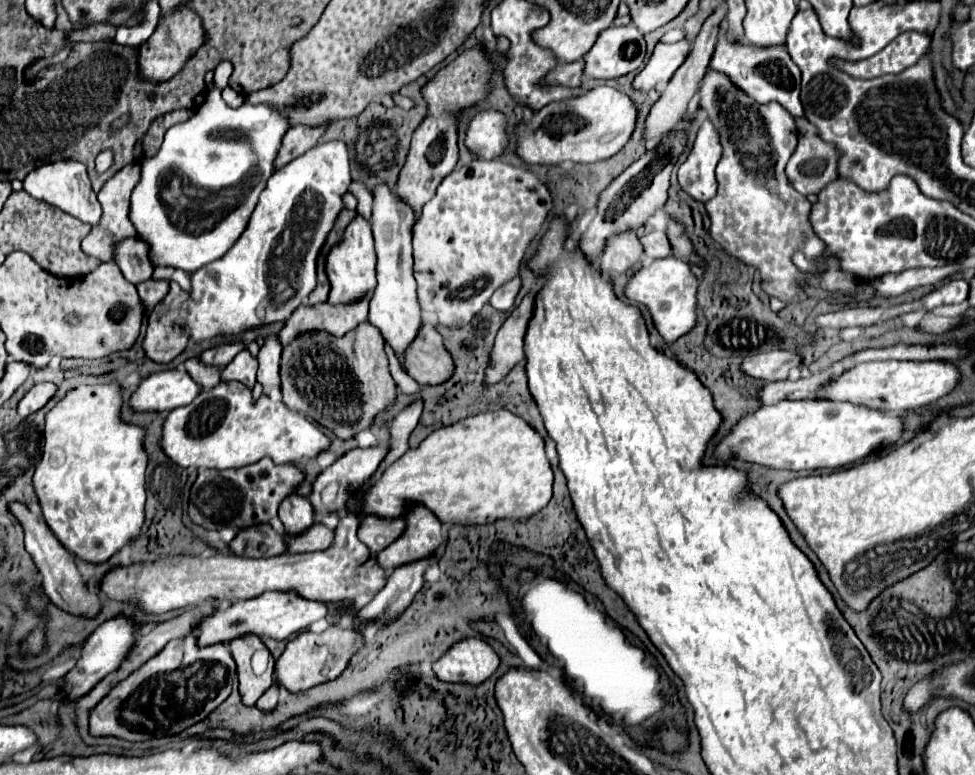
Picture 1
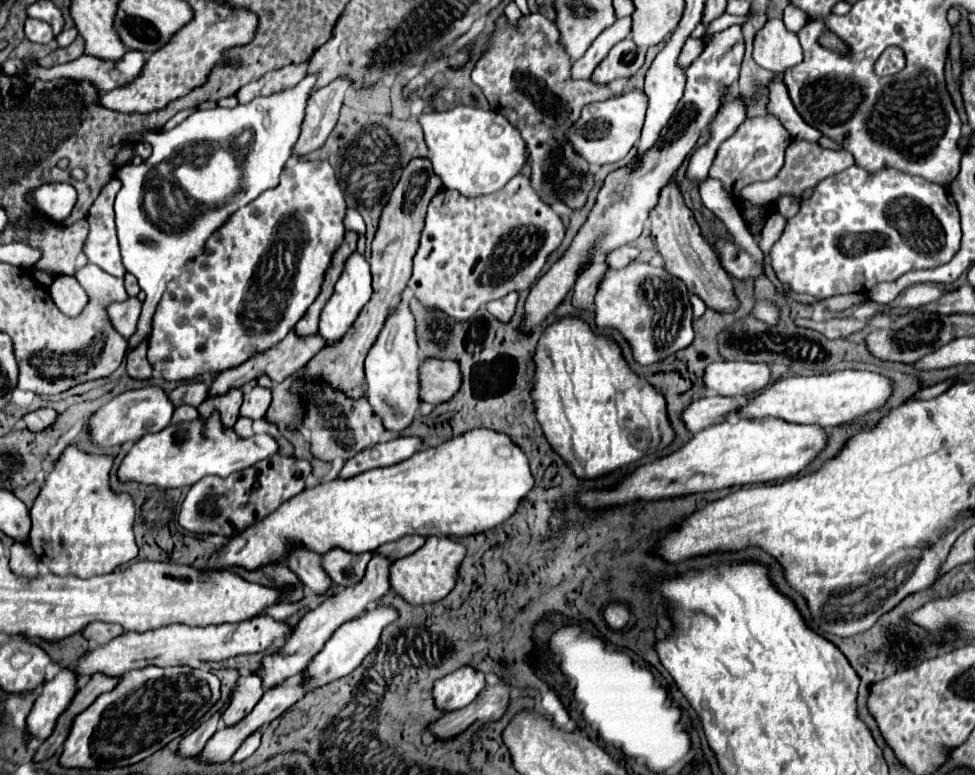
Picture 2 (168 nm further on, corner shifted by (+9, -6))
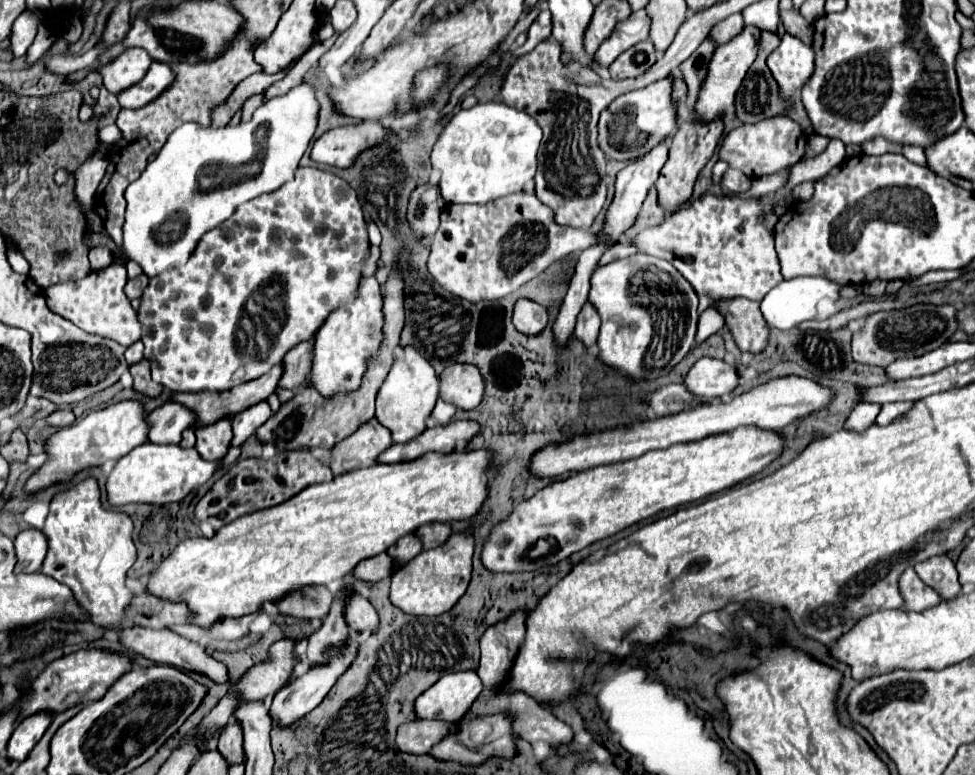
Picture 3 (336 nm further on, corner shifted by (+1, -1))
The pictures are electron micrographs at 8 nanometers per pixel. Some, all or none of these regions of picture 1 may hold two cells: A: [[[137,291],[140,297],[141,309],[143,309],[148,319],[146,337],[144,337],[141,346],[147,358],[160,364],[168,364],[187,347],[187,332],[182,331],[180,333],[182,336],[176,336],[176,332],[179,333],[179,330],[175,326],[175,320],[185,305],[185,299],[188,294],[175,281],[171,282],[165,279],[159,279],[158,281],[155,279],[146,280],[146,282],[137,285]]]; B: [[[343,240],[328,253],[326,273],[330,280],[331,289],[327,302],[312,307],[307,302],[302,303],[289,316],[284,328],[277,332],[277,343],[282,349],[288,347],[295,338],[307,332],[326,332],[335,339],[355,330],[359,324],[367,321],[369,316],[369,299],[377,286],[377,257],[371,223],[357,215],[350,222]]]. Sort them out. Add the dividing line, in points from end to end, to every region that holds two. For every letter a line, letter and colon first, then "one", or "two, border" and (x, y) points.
A: two, border (169, 281), (168, 290), (165, 295), (146, 314)
B: two, border (369, 297), (365, 296), (357, 302), (350, 304), (330, 304), (326, 302)

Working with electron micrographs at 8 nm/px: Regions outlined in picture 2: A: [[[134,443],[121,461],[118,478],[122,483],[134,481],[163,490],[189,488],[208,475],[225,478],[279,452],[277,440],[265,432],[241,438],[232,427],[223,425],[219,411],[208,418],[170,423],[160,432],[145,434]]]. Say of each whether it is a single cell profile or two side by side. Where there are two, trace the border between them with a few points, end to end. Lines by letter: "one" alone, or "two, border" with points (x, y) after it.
A: one

